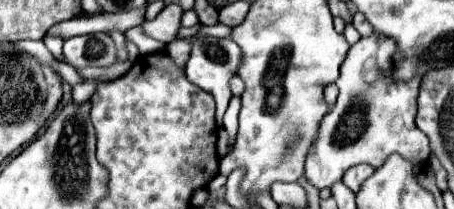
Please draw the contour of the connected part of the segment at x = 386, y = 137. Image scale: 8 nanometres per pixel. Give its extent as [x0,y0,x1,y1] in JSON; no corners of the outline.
[306,33,430,187]

